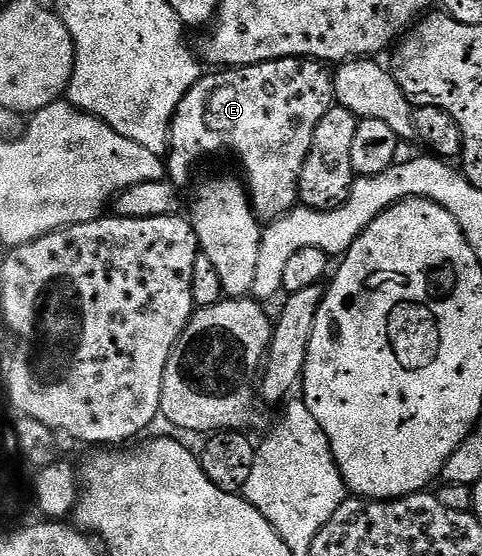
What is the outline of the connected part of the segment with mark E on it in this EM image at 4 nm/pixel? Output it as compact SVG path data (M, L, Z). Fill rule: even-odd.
M307 57L271 59L249 67L201 74L186 97L182 97L182 105L178 105L172 118L167 178L184 189L192 179L195 163L202 162L207 155L229 151L244 170L242 179L256 218L271 221L282 217L297 206L302 165L306 165L314 129L318 129L318 121L334 105L332 77L333 72L321 60Z

